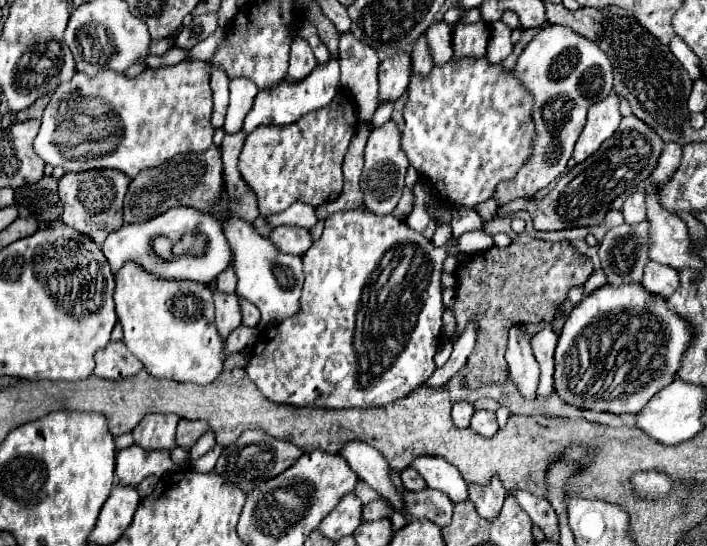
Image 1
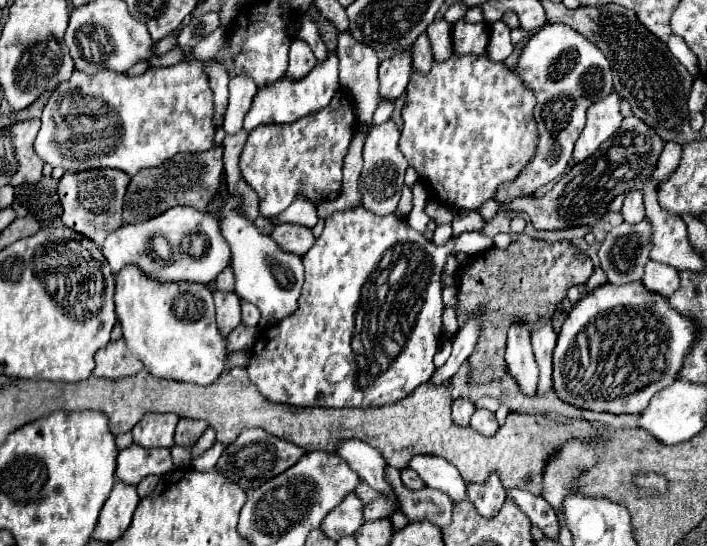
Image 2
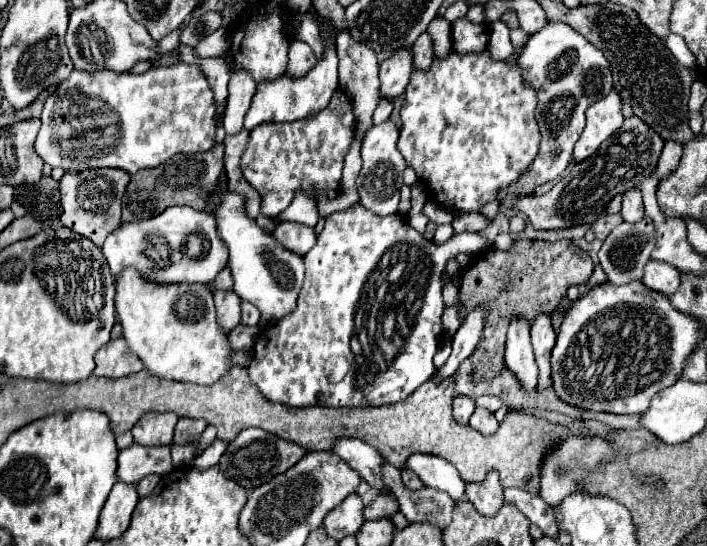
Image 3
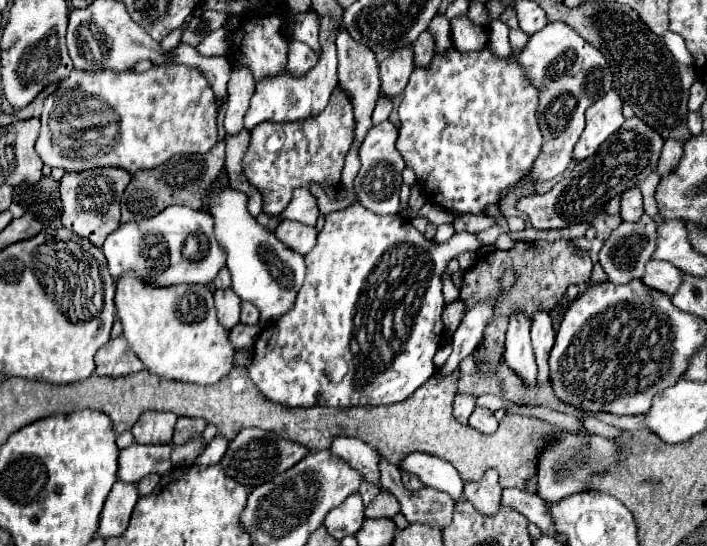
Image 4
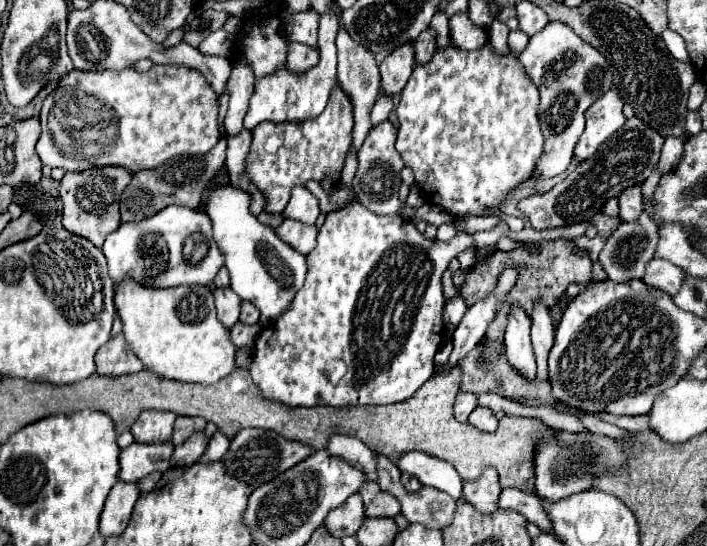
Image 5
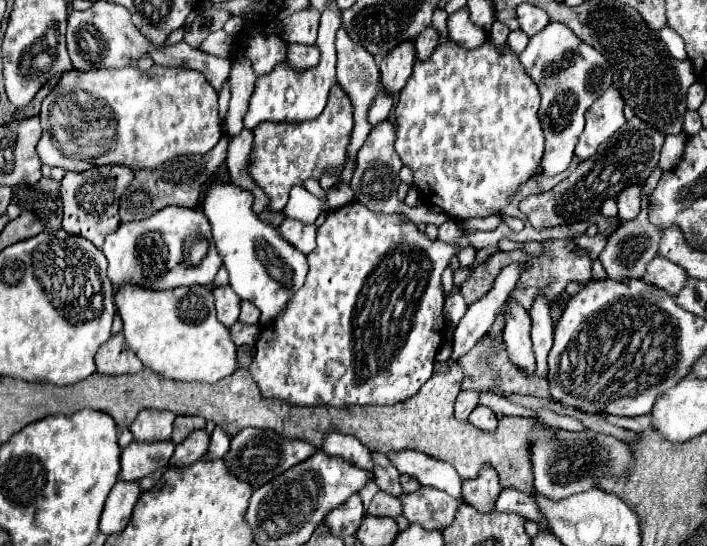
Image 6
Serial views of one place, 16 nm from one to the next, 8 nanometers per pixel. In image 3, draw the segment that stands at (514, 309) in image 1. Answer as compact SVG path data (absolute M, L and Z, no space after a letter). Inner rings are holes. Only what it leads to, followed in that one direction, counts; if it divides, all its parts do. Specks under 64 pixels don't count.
M520 238L514 242L510 250L490 250L476 258L476 262L464 270L462 286L460 286L460 302L464 312L472 308L472 304L480 304L484 300L492 302L492 320L488 328L484 328L484 336L476 352L472 354L472 362L476 366L478 376L494 376L498 374L500 366L504 364L504 342L506 342L506 328L514 314L522 314L532 322L532 316L544 308L548 314L560 304L566 296L568 286L572 284L586 284L592 274L592 260L580 248L576 248L570 240L558 242L544 242L544 240L526 240ZM504 272L512 272L516 280L512 280L512 288L508 292L500 292L500 276Z

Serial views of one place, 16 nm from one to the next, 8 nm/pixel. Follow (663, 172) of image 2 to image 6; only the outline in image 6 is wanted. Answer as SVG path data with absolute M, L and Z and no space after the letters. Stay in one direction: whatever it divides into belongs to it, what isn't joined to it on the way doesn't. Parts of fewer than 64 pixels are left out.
M680 134L680 136L666 136L664 140L664 146L662 146L662 154L660 154L660 170L668 170L668 168L674 168L682 154L684 154L684 144L688 140L688 134Z

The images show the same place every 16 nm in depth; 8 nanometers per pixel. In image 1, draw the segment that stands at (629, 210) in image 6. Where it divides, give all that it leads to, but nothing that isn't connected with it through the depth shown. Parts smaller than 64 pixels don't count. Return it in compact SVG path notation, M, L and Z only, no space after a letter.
M632 192L622 206L622 214L624 220L628 224L640 224L642 220L646 220L646 206L644 206L644 194L642 192Z

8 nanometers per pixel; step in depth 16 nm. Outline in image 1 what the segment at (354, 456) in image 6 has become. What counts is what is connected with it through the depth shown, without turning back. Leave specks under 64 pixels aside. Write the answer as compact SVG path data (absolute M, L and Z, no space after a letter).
M350 440L340 448L338 454L350 464L350 468L358 474L360 480L368 482L376 492L380 492L384 498L388 498L394 504L396 512L404 514L402 498L396 492L396 488L392 488L392 482L388 480L390 464L376 448L360 440Z

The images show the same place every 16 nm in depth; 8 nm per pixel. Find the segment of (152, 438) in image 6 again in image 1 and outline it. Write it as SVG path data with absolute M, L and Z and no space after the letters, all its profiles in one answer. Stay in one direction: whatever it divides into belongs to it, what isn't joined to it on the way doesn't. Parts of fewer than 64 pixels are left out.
M148 414L144 416L138 426L132 430L134 444L146 450L172 450L176 446L174 432L178 424L176 414Z

